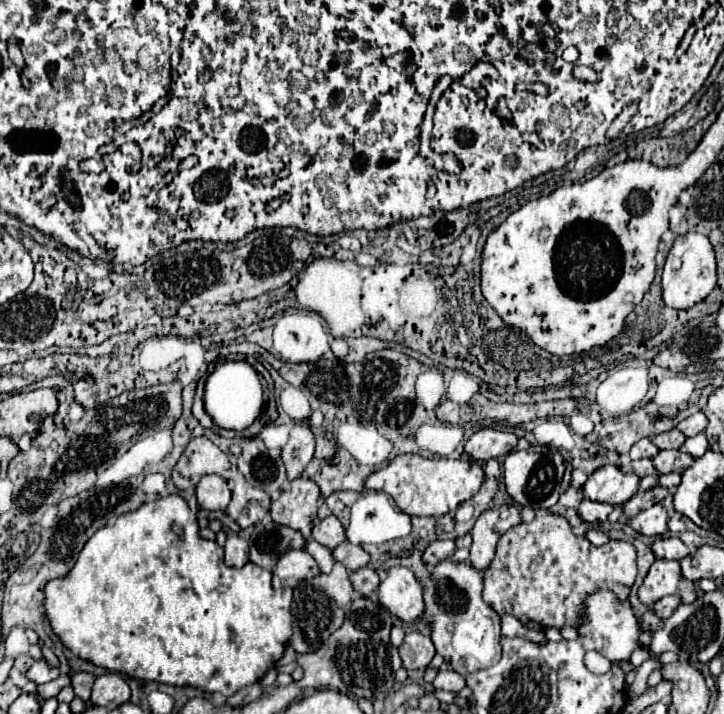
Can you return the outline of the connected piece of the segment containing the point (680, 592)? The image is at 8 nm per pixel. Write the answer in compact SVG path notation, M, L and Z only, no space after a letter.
M656 559L638 589L638 599L644 605L654 605L658 599L668 595L676 595L682 605L688 605L696 601L696 587L692 581L682 577L678 561Z

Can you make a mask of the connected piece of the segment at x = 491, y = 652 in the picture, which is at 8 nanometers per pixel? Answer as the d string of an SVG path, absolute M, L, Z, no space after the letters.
M450 559L438 563L432 571L432 583L424 591L424 603L424 621L430 627L436 653L450 661L454 671L466 677L500 659L500 617L482 599L482 573L474 567L468 563L452 563Z

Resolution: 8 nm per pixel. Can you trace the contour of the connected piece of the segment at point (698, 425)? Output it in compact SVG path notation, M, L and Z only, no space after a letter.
M698 411L698 413L690 415L690 417L686 417L684 421L680 421L680 423L678 423L678 429L680 429L686 437L694 437L694 435L702 433L702 431L706 429L706 425L708 425L706 415L704 415L702 411Z

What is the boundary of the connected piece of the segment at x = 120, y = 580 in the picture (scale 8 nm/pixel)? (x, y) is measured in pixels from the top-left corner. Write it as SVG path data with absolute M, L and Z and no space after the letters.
M168 495L156 501L144 503L140 509L132 513L122 513L112 525L106 525L98 529L88 543L82 547L74 567L64 575L56 577L46 583L44 587L44 607L46 607L46 617L50 621L52 631L60 637L62 645L68 647L76 657L90 661L98 667L104 667L108 671L118 671L126 673L134 679L144 679L144 681L156 681L156 683L168 683L168 685L178 685L178 687L198 687L208 693L222 693L224 697L232 697L236 691L240 691L246 685L252 685L260 681L268 669L272 669L280 657L284 655L284 649L288 645L290 633L292 633L292 589L274 589L272 587L272 573L268 569L262 569L254 563L246 563L242 569L228 567L224 563L224 551L216 541L206 541L200 537L200 527L196 521L196 513L190 511L188 503L180 495Z

